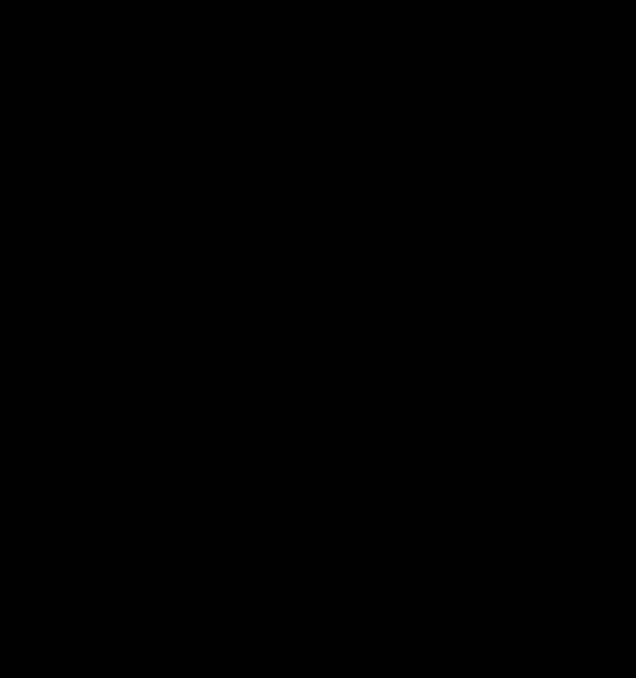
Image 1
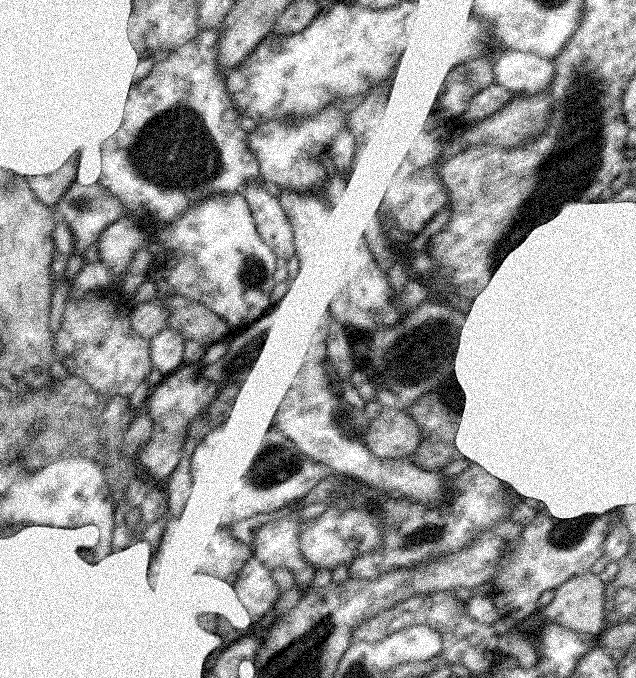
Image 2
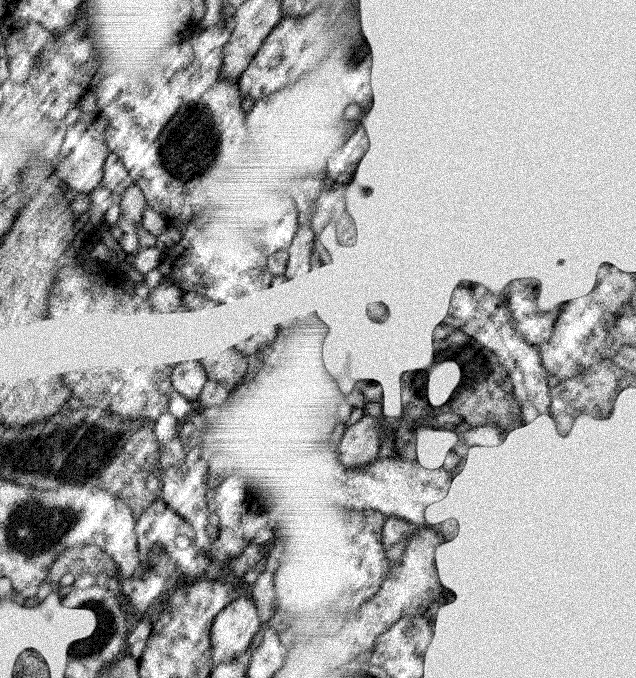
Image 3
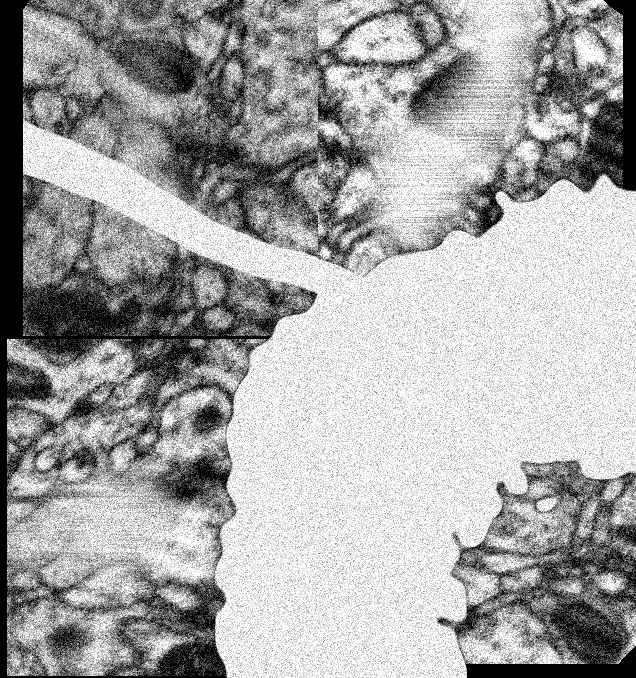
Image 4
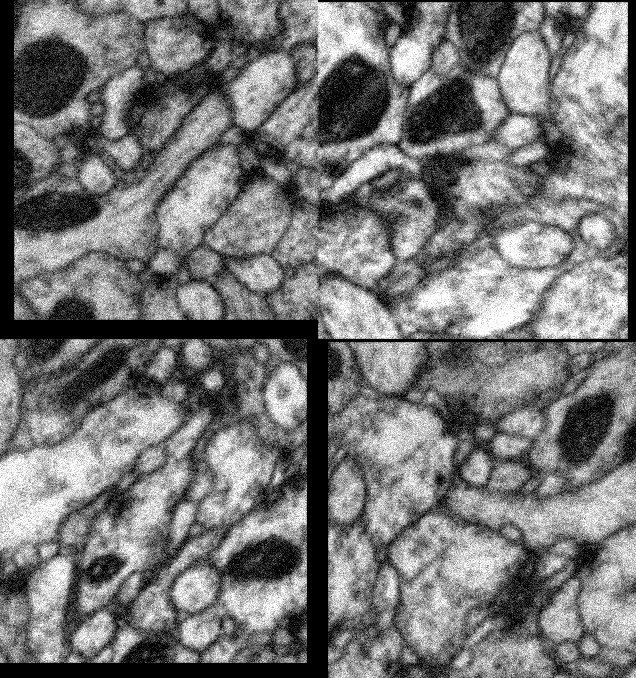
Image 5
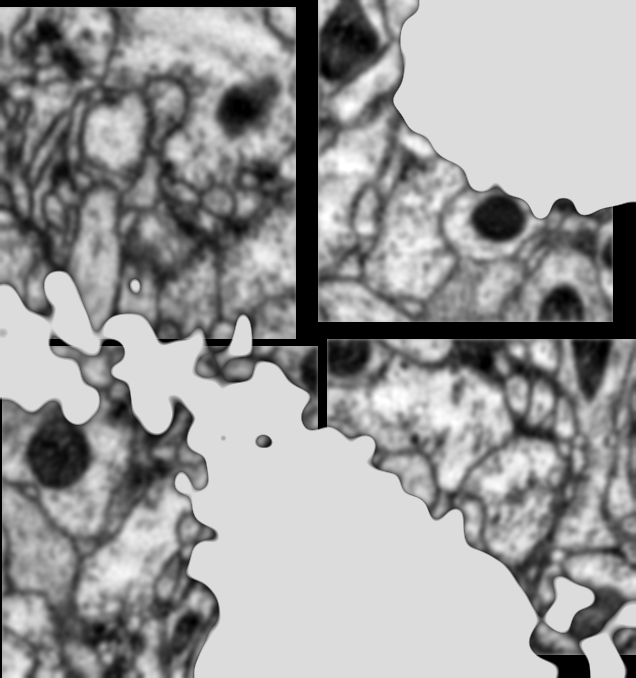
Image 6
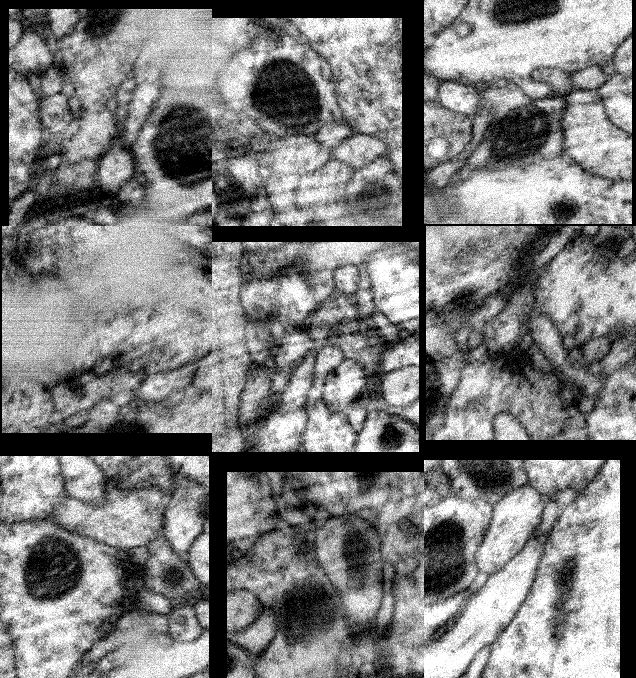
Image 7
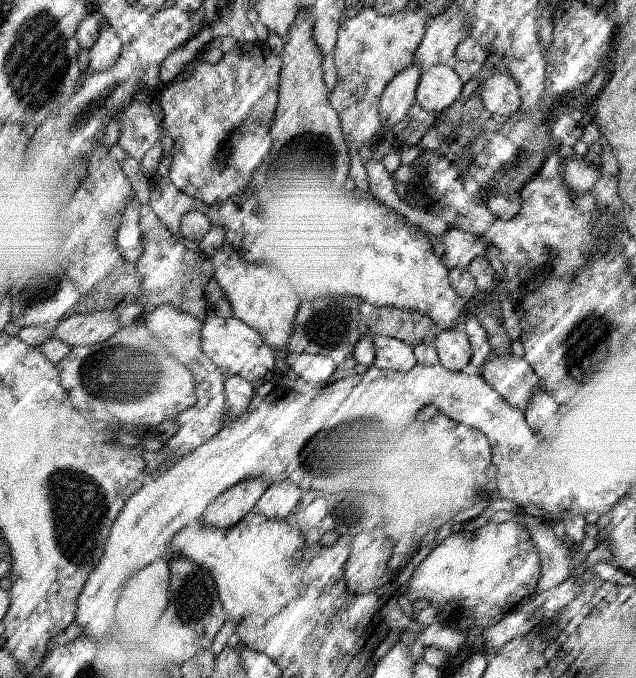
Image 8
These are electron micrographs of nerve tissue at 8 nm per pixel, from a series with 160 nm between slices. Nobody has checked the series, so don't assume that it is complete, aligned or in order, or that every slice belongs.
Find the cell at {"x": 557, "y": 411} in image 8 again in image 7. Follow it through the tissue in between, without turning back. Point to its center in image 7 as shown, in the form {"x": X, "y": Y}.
{"x": 83, "y": 477}

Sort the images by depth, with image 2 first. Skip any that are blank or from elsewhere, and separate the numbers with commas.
2, 3, 4, 5, 6, 7, 8

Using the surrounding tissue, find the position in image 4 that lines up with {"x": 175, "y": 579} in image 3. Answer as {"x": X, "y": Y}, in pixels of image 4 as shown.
{"x": 78, "y": 478}

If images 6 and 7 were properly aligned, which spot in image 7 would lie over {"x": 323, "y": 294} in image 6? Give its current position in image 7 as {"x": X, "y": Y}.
{"x": 568, "y": 92}

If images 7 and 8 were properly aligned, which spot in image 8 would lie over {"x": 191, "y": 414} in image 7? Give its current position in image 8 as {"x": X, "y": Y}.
{"x": 255, "y": 467}

